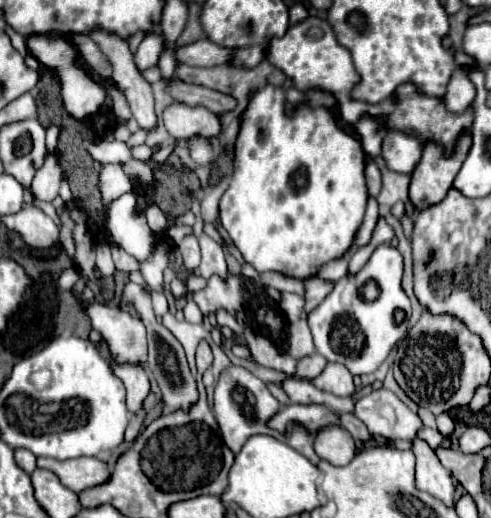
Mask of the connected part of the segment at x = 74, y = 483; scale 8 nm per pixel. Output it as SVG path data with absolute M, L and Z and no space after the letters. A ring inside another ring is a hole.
M80 456L80 458L72 458L72 460L52 460L52 458L38 458L38 468L46 468L54 474L58 474L58 478L62 480L64 486L68 486L70 490L74 490L76 494L84 492L86 488L94 488L98 484L106 484L106 480L110 480L110 472L112 468L94 458L94 456Z

